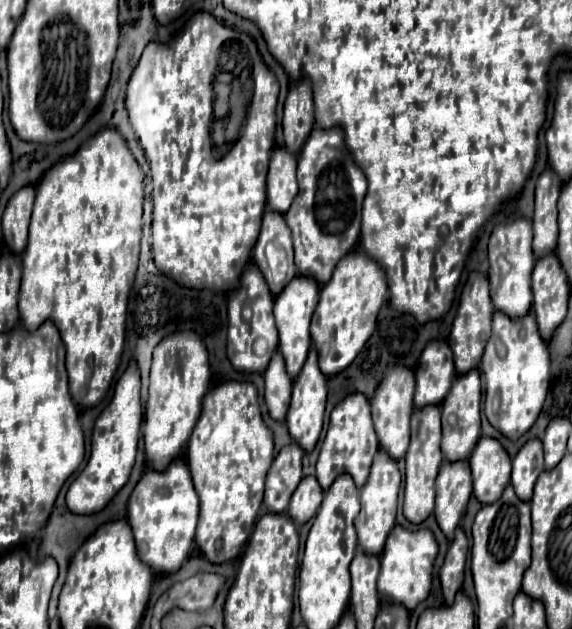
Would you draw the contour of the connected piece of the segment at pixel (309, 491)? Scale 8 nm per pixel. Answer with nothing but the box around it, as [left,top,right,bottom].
[287,476,323,526]

